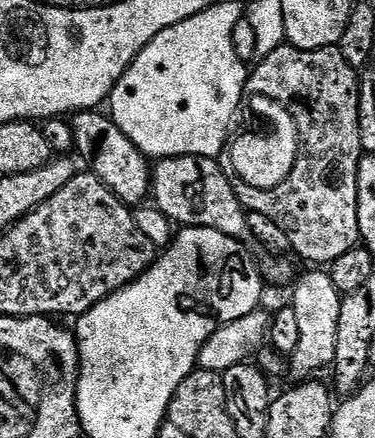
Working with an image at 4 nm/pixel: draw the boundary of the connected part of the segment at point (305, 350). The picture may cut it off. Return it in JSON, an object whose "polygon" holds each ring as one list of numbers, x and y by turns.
{"polygon":[[326,271,309,272,296,279,293,288,291,305,298,319,299,344,295,344,295,352,288,355,289,370,298,374,298,379,309,380,321,369,332,367,335,360,335,347,339,337,339,312,342,295,335,288]]}

